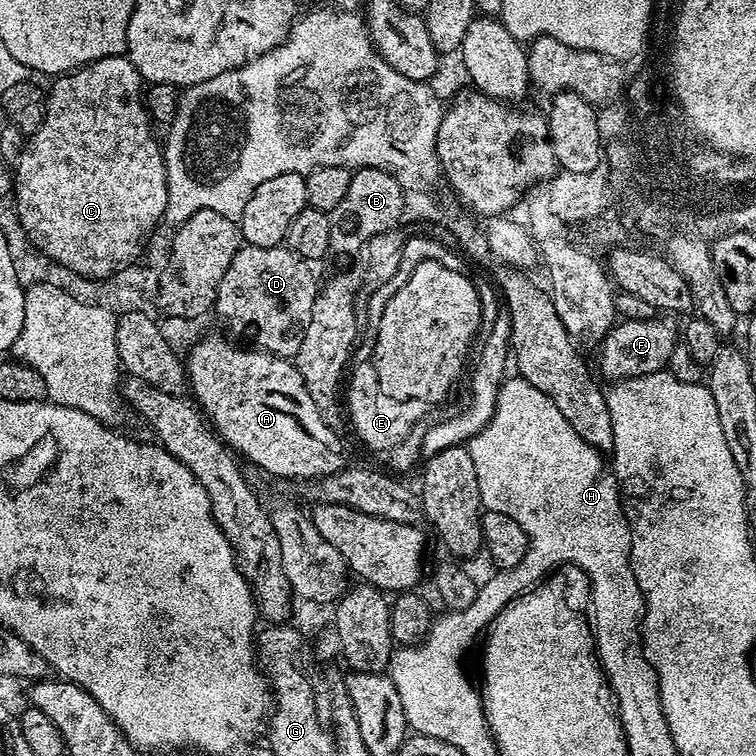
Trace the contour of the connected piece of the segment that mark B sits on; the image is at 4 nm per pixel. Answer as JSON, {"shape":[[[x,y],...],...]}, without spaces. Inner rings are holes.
{"shape":[[[374,167],[355,169],[345,197],[329,213],[329,253],[334,256],[348,252],[357,257],[374,236],[395,229],[402,222],[404,194],[405,189],[390,173]]]}

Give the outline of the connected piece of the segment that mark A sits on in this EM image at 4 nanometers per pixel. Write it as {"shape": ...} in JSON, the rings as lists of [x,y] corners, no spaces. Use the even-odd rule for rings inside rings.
{"shape":[[[208,336],[198,341],[192,353],[186,356],[188,388],[216,435],[233,453],[241,457],[244,455],[262,471],[281,476],[284,480],[315,481],[345,467],[344,444],[336,437],[333,425],[324,420],[322,414],[318,414],[318,406],[314,406],[310,390],[306,390],[306,382],[302,382],[302,374],[296,369],[295,363],[283,356],[274,356],[271,352],[253,350],[251,347],[235,348],[231,344],[233,341],[228,340],[220,336]]]}

